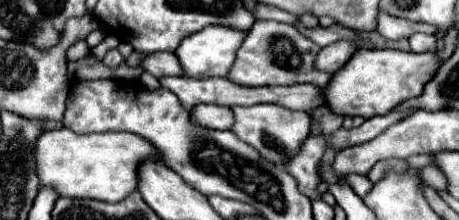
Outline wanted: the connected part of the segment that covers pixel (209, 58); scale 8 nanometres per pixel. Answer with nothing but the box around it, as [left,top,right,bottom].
[174,27,244,79]

